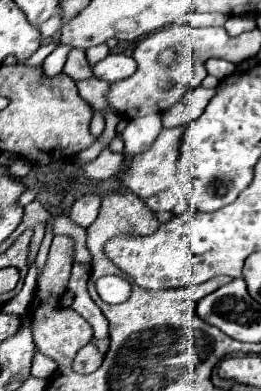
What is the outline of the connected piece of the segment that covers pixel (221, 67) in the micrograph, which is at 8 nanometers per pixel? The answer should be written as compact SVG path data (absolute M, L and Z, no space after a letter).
M209 58L209 60L205 62L205 70L207 70L207 74L223 80L223 78L227 78L229 74L233 74L235 64L229 64L229 62L219 60L219 58Z

